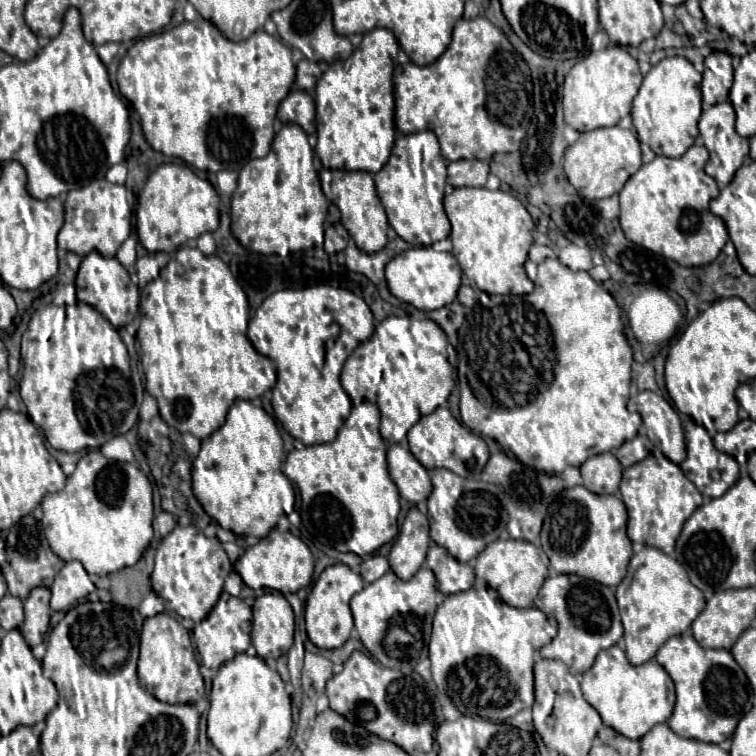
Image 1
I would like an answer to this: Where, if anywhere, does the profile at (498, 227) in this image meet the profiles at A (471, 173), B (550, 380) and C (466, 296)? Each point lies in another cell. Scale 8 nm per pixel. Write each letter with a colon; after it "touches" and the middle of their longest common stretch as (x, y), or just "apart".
A: touches (468, 186)
B: touches (514, 293)
C: touches (472, 286)

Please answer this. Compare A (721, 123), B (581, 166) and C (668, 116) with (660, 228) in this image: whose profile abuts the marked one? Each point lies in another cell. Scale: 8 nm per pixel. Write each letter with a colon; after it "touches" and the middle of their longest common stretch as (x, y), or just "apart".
A: touches (706, 164)
B: touches (629, 177)
C: touches (682, 154)

